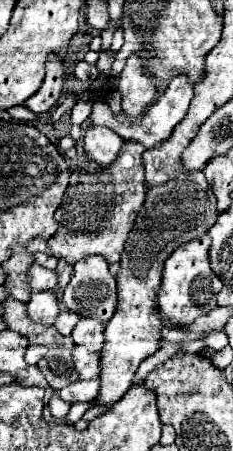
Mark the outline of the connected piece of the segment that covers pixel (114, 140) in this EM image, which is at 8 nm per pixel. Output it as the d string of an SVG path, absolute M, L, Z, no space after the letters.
M88 127L84 131L84 153L100 167L108 167L118 159L124 139L108 127Z

